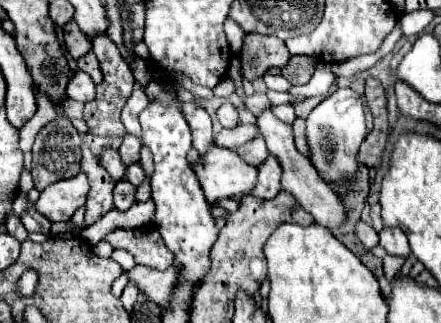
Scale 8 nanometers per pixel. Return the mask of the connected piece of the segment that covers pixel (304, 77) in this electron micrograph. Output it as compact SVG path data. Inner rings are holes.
M293 56L281 74L293 84L307 84L317 68L317 62L319 62L317 58L309 58L309 56Z

